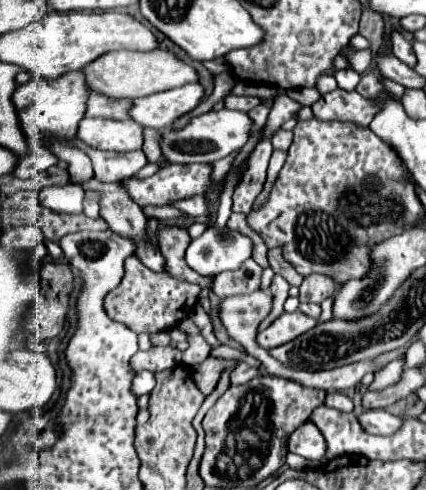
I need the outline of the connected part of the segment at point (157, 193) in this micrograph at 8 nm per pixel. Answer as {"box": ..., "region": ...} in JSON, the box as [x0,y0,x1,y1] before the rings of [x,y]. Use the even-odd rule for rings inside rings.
{"box":[126,165,214,205],"region":[[[166,165],[156,175],[138,181],[128,179],[126,189],[130,191],[130,197],[140,205],[168,205],[172,201],[206,193],[214,187],[210,179],[212,167],[210,165]]]}

